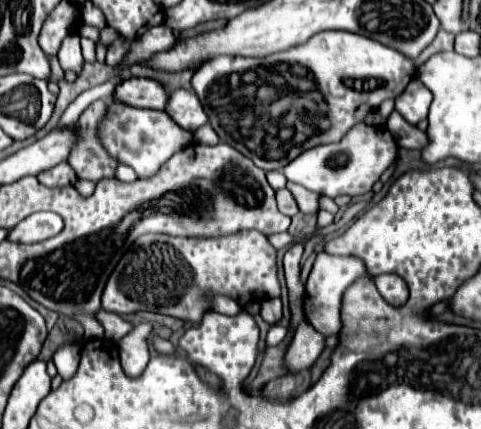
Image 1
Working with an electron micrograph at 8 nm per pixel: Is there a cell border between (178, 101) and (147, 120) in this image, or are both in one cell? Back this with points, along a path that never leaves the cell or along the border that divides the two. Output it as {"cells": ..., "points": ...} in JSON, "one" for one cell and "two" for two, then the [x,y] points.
{"cells":"two","points":[[164,110],[165,113],[167,113],[167,115],[169,115],[171,119],[174,119],[183,129],[194,132]]}

